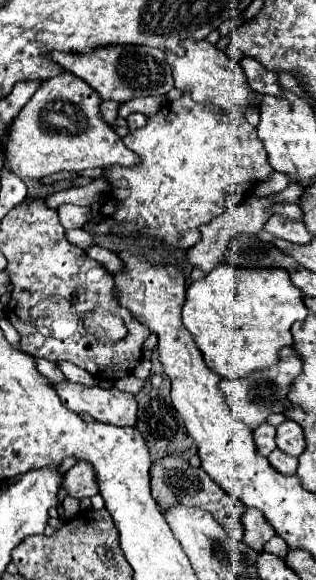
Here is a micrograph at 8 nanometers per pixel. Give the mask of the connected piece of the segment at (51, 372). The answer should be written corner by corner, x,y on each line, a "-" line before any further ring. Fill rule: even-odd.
37,357
35,363
37,363
37,369
41,371
41,375
45,375
47,379
61,379
63,381
63,373
59,371
59,367
55,363
51,363
51,361
43,359
43,357

